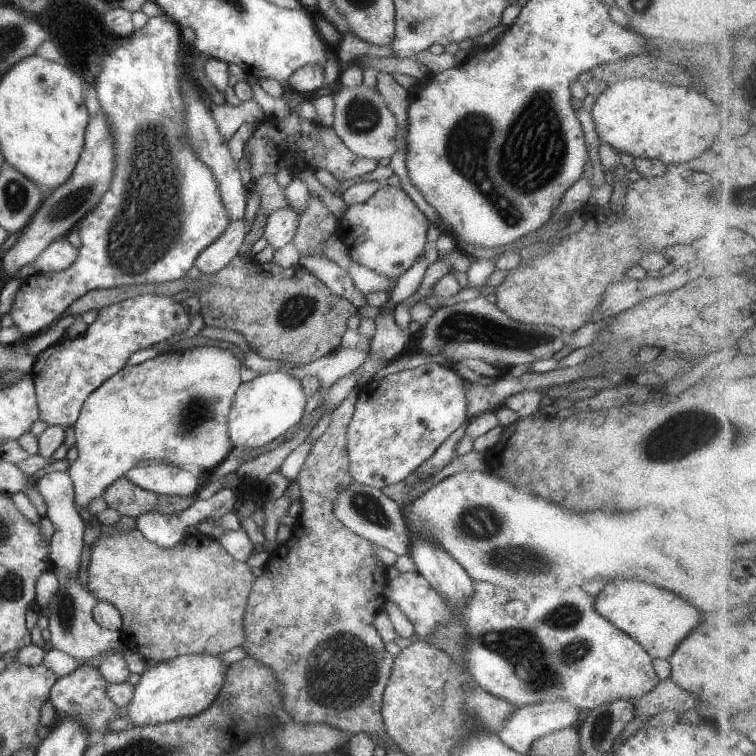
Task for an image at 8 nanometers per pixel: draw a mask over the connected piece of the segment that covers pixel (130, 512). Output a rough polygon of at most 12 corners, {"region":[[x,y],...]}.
{"region":[[123,475],[103,500],[136,519],[146,512],[178,515],[196,497],[158,495]]}

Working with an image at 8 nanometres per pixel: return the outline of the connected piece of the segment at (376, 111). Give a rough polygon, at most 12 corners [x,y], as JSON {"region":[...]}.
{"region":[[344,87],[330,125],[357,157],[390,159],[396,120],[378,90]]}

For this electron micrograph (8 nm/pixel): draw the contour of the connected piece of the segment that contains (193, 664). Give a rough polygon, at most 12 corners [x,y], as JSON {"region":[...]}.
{"region":[[219,655],[149,664],[130,727],[199,716],[225,684]]}

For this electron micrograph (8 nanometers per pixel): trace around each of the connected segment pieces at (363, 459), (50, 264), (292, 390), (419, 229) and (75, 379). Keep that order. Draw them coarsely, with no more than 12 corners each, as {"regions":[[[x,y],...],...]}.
{"regions":[[[422,364],[355,392],[350,477],[397,484],[467,419],[466,380]],[[66,238],[55,239],[31,266],[42,273],[65,270],[77,250]],[[299,380],[241,383],[227,415],[234,447],[262,447],[303,416]],[[384,184],[348,206],[340,241],[389,280],[425,254],[428,218]],[[172,297],[108,306],[31,375],[39,418],[73,426],[129,356],[188,329]]]}

